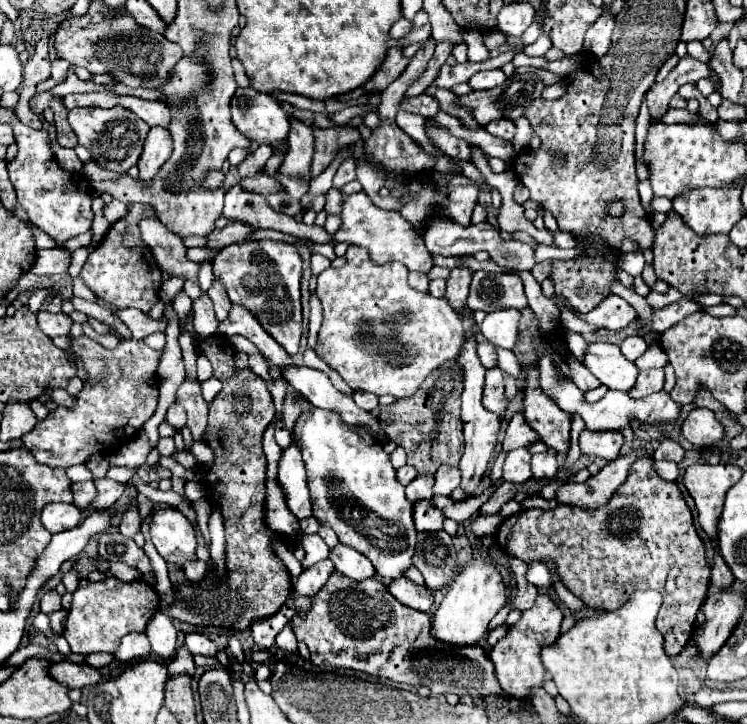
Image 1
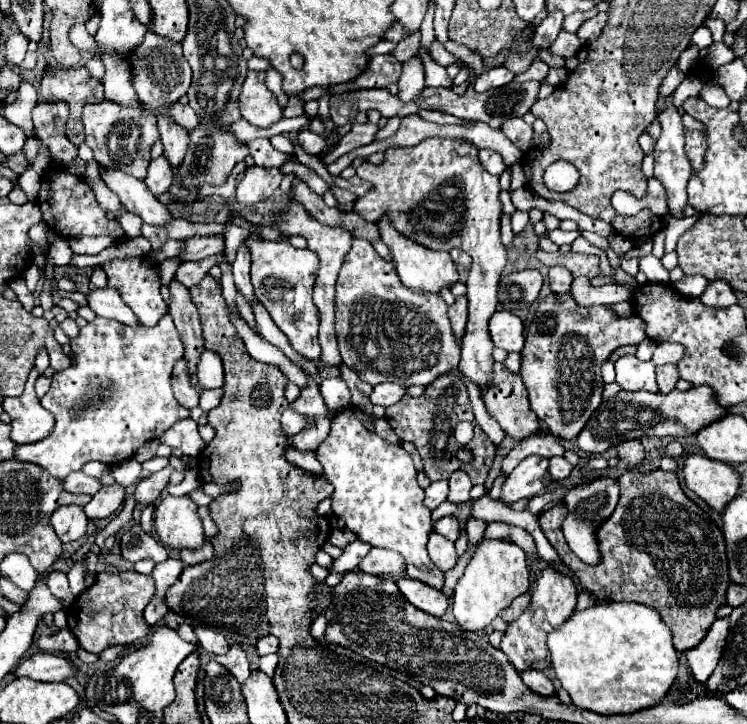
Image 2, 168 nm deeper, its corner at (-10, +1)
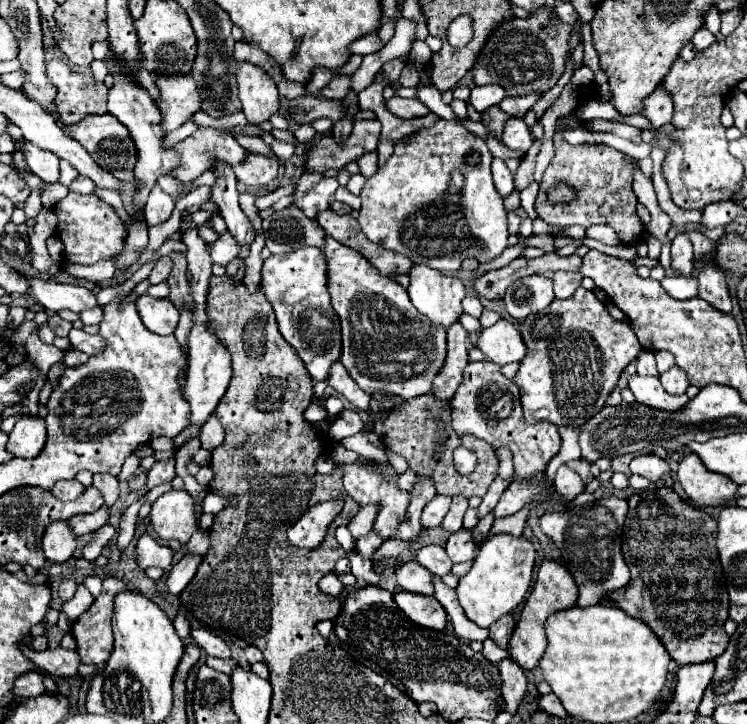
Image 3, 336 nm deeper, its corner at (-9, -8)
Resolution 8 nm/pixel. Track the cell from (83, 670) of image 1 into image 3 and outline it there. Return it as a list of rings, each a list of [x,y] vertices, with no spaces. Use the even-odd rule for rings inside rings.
[[[31,670],[31,672],[25,672],[23,676],[19,676],[13,686],[13,694],[19,698],[31,698],[31,696],[39,696],[43,692],[45,692],[43,674],[37,670]]]

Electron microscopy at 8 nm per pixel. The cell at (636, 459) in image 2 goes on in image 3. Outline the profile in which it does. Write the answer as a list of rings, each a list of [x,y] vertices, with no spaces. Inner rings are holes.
[[[647,454],[647,456],[637,456],[631,460],[629,464],[631,474],[639,474],[649,478],[651,482],[665,478],[665,486],[673,486],[673,476],[671,476],[671,468],[667,466],[665,460],[661,460],[659,456]]]

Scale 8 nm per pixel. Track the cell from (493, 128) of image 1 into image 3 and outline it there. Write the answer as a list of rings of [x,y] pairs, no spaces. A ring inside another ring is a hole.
[[[515,118],[515,120],[509,120],[505,124],[505,130],[503,130],[503,142],[507,148],[511,150],[521,150],[521,152],[527,152],[533,144],[533,138],[527,130],[527,124],[523,122],[523,118]]]

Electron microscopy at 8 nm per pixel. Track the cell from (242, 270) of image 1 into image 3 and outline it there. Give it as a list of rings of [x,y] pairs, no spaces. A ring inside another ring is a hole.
[[[299,248],[291,254],[269,256],[263,262],[261,284],[265,298],[271,302],[281,336],[295,348],[299,358],[305,362],[313,380],[325,380],[327,368],[339,360],[341,332],[339,318],[331,308],[327,292],[327,264],[319,248]]]

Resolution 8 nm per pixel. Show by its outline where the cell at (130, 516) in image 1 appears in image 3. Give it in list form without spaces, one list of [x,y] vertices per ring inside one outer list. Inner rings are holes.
[[[167,460],[167,462],[157,462],[147,476],[147,490],[153,490],[159,484],[171,482],[175,478],[175,460]]]

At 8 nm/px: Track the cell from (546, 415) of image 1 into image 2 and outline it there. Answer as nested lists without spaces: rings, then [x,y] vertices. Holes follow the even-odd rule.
[[[570,291],[564,295],[546,295],[526,327],[526,345],[522,349],[520,377],[528,391],[530,409],[546,423],[550,433],[566,441],[576,439],[602,403],[602,363],[618,347],[638,345],[644,339],[646,323],[638,315],[618,317],[608,305],[582,307],[574,301]]]

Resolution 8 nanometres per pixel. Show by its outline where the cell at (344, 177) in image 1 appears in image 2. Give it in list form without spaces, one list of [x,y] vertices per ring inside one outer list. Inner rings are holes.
[[[430,137],[418,143],[416,147],[390,147],[384,151],[384,161],[380,165],[372,165],[364,161],[356,175],[368,183],[372,189],[354,203],[354,211],[370,223],[378,223],[384,215],[388,221],[408,239],[420,243],[422,247],[430,247],[434,251],[450,251],[452,243],[462,243],[462,249],[472,257],[472,271],[468,279],[468,325],[462,337],[462,359],[460,371],[470,377],[478,387],[486,387],[492,377],[492,349],[494,343],[488,333],[488,321],[496,311],[498,297],[496,287],[500,281],[500,273],[506,265],[506,247],[500,241],[500,217],[502,217],[502,201],[500,201],[500,183],[496,175],[484,171],[478,161],[478,147],[464,139],[442,139]]]

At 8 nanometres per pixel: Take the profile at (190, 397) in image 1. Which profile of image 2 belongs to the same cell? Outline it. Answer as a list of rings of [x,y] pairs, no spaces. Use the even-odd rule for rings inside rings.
[[[172,279],[172,283],[168,285],[168,289],[170,289],[170,305],[168,305],[168,307],[170,307],[170,315],[172,315],[174,323],[176,323],[176,329],[178,329],[178,333],[180,333],[180,339],[182,339],[182,343],[184,343],[184,357],[188,359],[188,367],[190,367],[190,371],[192,371],[192,383],[198,387],[194,369],[196,369],[196,363],[198,363],[198,359],[200,359],[200,353],[204,351],[204,337],[202,337],[202,327],[200,327],[200,315],[198,315],[198,311],[196,311],[196,305],[192,303],[190,289],[188,289],[188,287],[184,287],[178,279]]]

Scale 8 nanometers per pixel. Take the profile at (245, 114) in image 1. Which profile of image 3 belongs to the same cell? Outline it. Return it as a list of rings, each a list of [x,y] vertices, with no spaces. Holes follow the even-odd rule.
[[[237,62],[237,84],[243,114],[249,124],[263,124],[279,110],[279,94],[275,82],[259,68],[249,62]]]

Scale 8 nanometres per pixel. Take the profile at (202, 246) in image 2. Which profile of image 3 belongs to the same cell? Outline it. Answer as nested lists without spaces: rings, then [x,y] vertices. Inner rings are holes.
[[[165,256],[165,258],[159,258],[155,268],[151,270],[149,274],[149,282],[151,284],[159,284],[159,282],[165,282],[171,274],[171,268],[173,268],[173,258],[171,256]]]

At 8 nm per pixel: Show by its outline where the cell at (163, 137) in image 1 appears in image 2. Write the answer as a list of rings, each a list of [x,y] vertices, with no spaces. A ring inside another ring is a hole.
[[[164,155],[150,161],[148,177],[146,177],[144,181],[146,181],[148,189],[150,189],[154,195],[162,195],[164,191],[170,189],[170,183],[172,183],[172,169],[168,167]]]

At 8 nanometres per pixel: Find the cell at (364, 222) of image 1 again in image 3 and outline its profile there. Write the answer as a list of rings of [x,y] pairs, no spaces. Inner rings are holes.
[[[413,264],[411,272],[409,272],[409,298],[413,302],[413,306],[425,314],[433,324],[441,324],[445,328],[449,328],[453,322],[459,320],[463,308],[461,308],[461,300],[465,298],[465,286],[459,278],[451,278],[441,274],[439,270],[433,270],[425,264]]]

